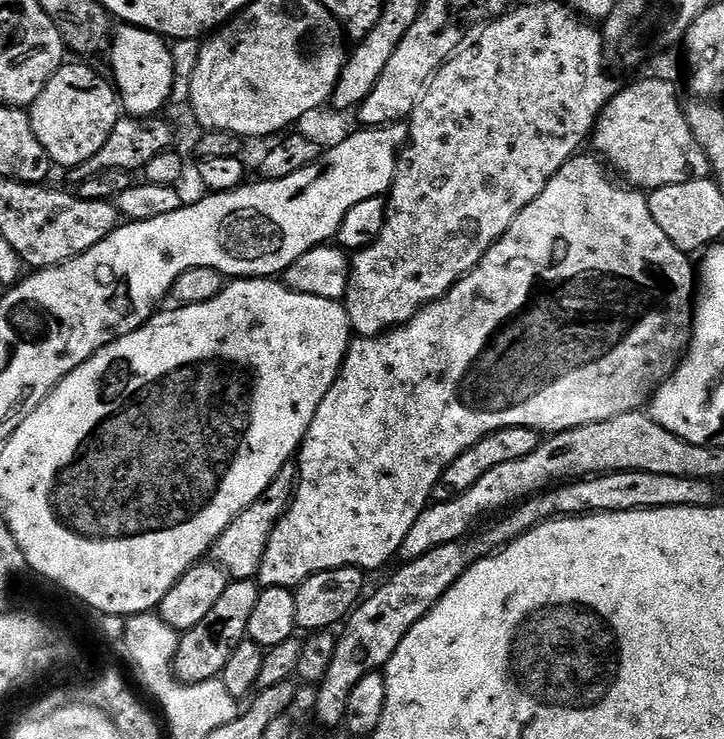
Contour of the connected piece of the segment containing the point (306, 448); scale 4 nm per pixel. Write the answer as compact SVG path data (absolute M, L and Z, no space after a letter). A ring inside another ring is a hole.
M577 154L568 160L562 170L558 170L558 174L554 174L554 178L550 178L550 182L546 186L546 190L542 194L538 194L538 198L534 198L534 202L530 202L530 206L526 206L526 210L522 210L522 214L518 214L518 218L510 226L510 230L506 230L506 234L498 242L494 242L494 246L490 246L490 250L486 250L486 254L478 262L478 266L472 272L467 272L460 281L450 289L441 300L435 300L433 304L427 304L417 316L408 324L402 325L400 328L393 328L391 332L386 332L382 336L362 336L353 339L348 345L348 356L344 360L344 364L340 368L338 378L334 382L334 386L330 386L330 390L326 394L326 398L322 398L322 402L318 406L318 410L314 414L314 422L310 422L310 430L306 434L306 438L300 444L298 453L298 475L296 477L296 493L292 496L290 506L284 512L284 517L274 526L274 534L270 534L270 542L266 542L266 554L262 554L262 564L260 566L259 583L264 588L290 588L297 589L302 582L306 582L306 578L310 578L314 574L318 574L322 570L334 570L335 568L358 568L361 570L369 570L368 568L380 568L387 562L391 556L395 557L400 551L402 542L406 538L406 534L410 534L410 526L414 526L414 522L418 518L418 514L422 514L424 509L428 507L433 499L436 491L436 483L446 466L450 466L450 462L454 462L454 458L458 458L458 454L462 454L466 450L470 450L470 446L474 446L474 442L478 442L482 438L486 438L492 432L497 432L503 428L510 426L522 426L523 428L534 428L544 434L555 434L565 432L571 428L578 426L586 426L594 422L602 422L614 418L618 414L626 414L627 412L635 412L643 409L645 405L651 401L655 391L671 376L672 371L679 366L681 359L688 350L688 343L692 341L692 317L694 315L694 301L698 295L698 272L691 264L689 253L678 250L678 246L674 246L674 242L670 242L670 238L666 238L666 233L658 227L658 222L654 222L654 214L650 214L650 206L648 205L648 197L643 191L637 190L631 186L625 186L623 183L615 184L611 180L609 169L606 167L603 159L597 158L595 155L584 156L585 154Z

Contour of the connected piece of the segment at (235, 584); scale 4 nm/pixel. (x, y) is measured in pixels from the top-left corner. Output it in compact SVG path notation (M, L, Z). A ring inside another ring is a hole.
M232 580L222 598L218 598L214 610L210 610L198 626L181 635L174 665L176 678L181 684L215 680L223 673L226 662L230 662L230 654L234 654L234 650L247 637L250 613L258 603L261 591L261 585L256 580Z

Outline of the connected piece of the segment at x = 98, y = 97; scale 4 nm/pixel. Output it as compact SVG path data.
M64 63L54 78L46 82L46 90L38 94L30 109L34 138L42 142L53 165L60 167L61 164L72 170L79 169L80 165L94 158L102 146L106 146L106 138L110 138L122 115L122 101L115 87L84 64L87 63Z

